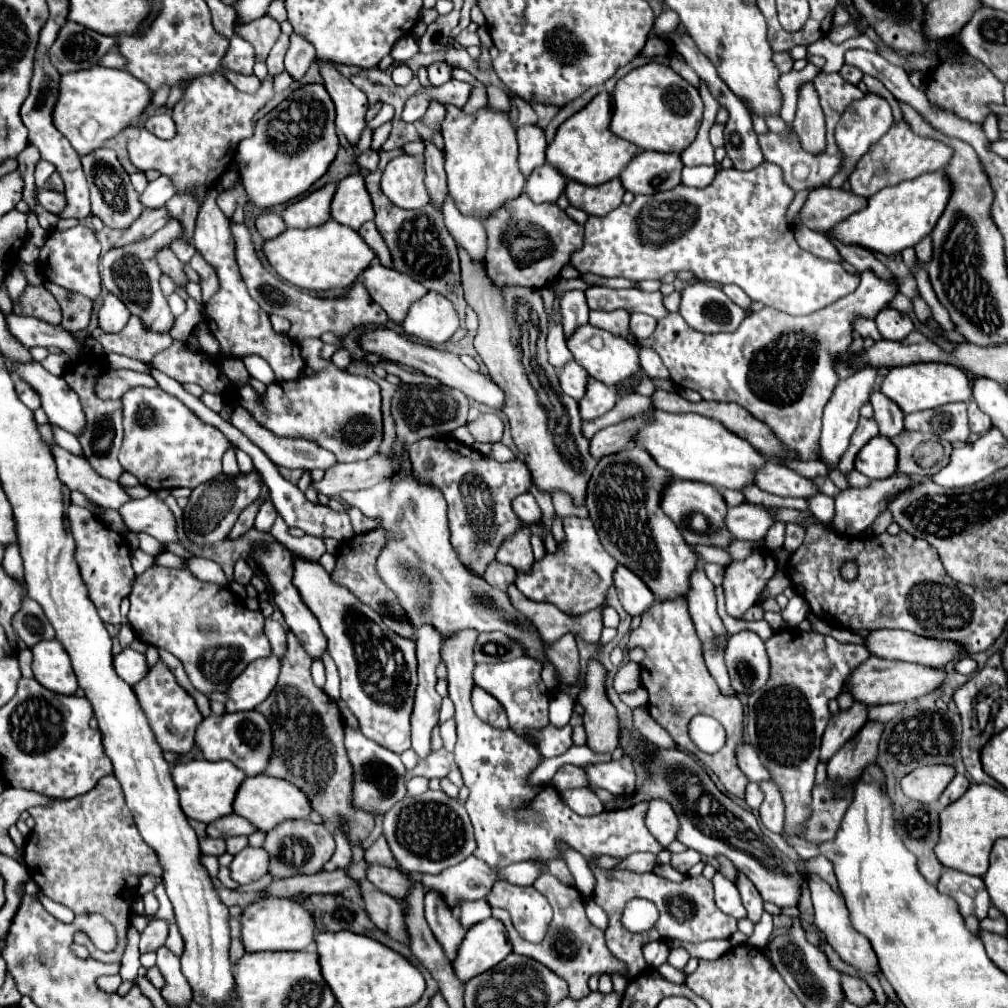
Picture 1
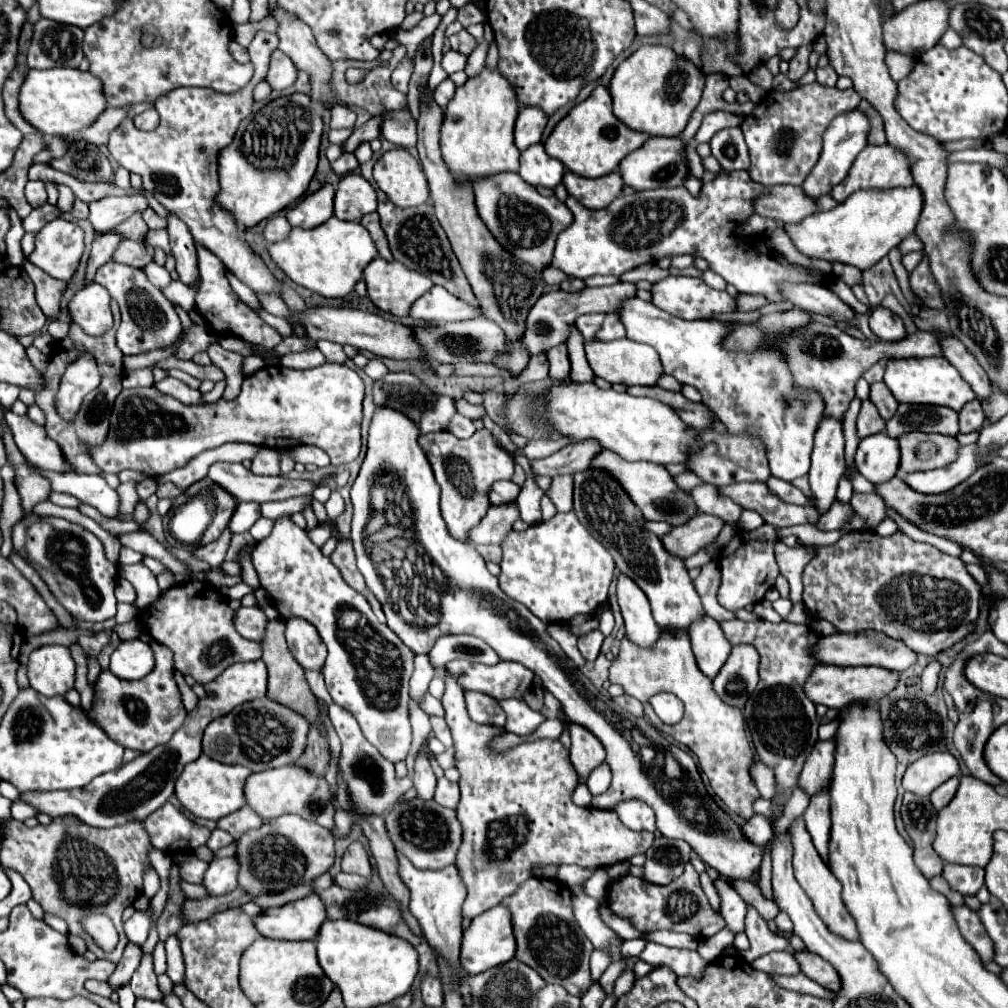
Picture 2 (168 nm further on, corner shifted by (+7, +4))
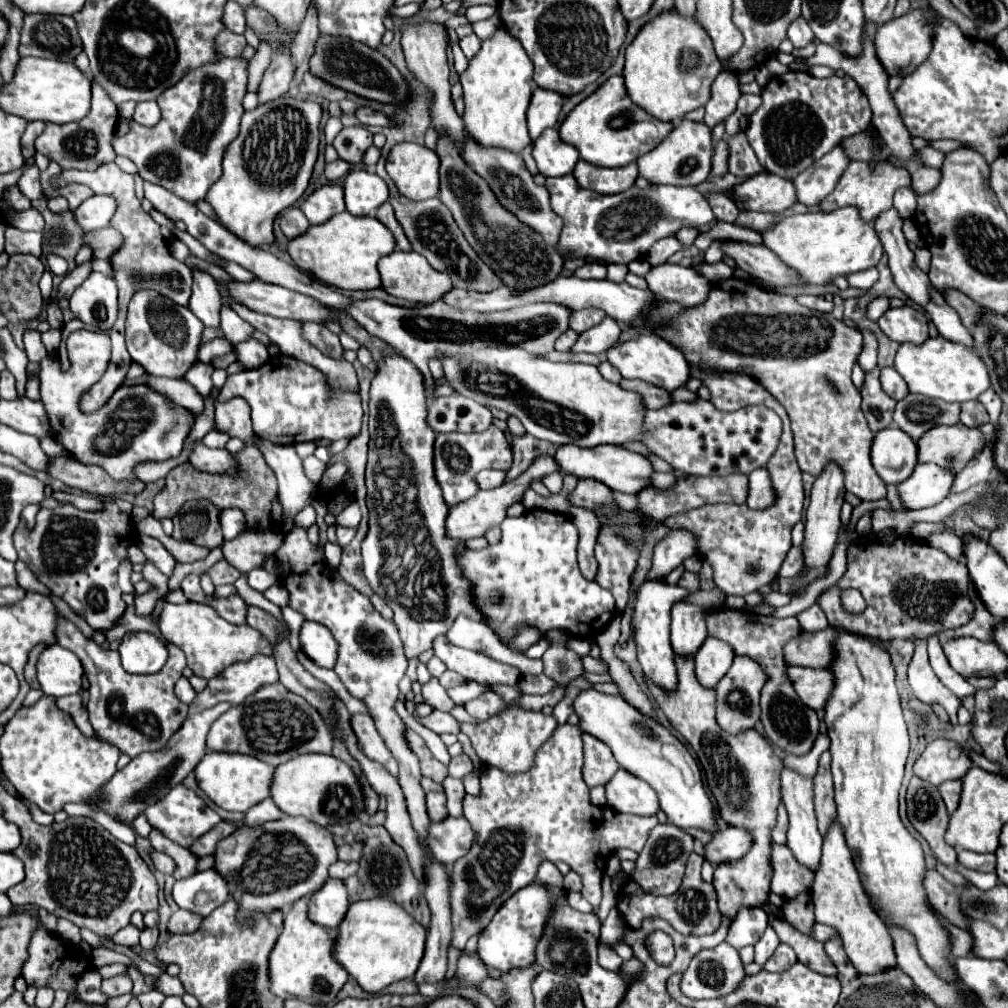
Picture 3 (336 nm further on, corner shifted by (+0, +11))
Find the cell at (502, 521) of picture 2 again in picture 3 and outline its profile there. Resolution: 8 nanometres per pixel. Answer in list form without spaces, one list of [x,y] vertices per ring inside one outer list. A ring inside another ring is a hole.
[[[542,454],[538,458],[532,460],[530,468],[526,472],[522,472],[516,480],[510,480],[494,490],[482,490],[478,492],[474,498],[458,504],[458,506],[452,506],[450,508],[450,514],[448,514],[448,520],[446,520],[446,530],[448,530],[448,536],[450,538],[458,538],[458,540],[470,540],[470,538],[478,538],[478,536],[484,536],[488,528],[494,528],[494,526],[500,526],[502,520],[506,518],[506,510],[510,508],[510,504],[516,504],[516,502],[522,502],[524,498],[524,492],[530,488],[530,484],[534,480],[542,480],[544,476],[552,474],[552,472],[560,472],[554,456],[550,454]]]

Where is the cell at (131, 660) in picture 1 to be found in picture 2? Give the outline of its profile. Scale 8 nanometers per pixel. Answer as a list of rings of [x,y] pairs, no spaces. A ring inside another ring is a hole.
[[[133,639],[133,641],[119,643],[119,647],[111,655],[109,669],[119,679],[135,681],[135,679],[143,679],[147,673],[151,673],[153,667],[155,667],[155,659],[153,659],[151,647],[147,643],[143,643],[141,639]]]

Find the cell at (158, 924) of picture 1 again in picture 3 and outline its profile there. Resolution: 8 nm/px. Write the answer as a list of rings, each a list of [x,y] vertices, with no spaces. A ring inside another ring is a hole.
[[[114,976],[114,978],[108,978],[102,982],[102,992],[106,992],[110,998],[112,996],[118,996],[118,994],[126,994],[132,990],[132,980],[130,976]]]

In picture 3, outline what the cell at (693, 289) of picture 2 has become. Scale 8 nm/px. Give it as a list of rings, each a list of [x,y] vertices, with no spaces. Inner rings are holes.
[[[664,262],[646,274],[648,288],[668,302],[678,302],[684,308],[694,308],[708,300],[712,284],[696,270]]]

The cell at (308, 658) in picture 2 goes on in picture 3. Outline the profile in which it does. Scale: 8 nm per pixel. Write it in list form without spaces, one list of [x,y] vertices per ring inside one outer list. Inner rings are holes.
[[[306,620],[300,628],[300,646],[302,652],[322,668],[334,668],[338,656],[338,644],[326,626]]]

